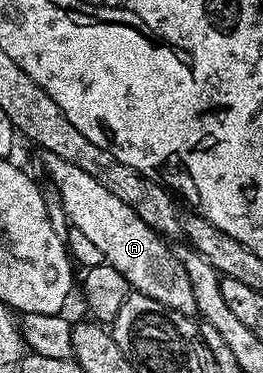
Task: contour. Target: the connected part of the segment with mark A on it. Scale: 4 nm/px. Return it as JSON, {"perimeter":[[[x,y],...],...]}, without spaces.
{"perimeter":[[[45,152],[45,172],[53,179],[52,187],[63,202],[66,216],[74,228],[83,230],[87,239],[103,253],[105,263],[115,266],[123,278],[127,278],[130,289],[141,292],[155,302],[163,302],[172,312],[182,312],[184,316],[193,316],[197,312],[195,290],[180,255],[168,248],[166,239],[135,214],[123,198],[115,198],[103,182],[91,178],[84,170],[79,170],[71,162],[55,154]]]}

